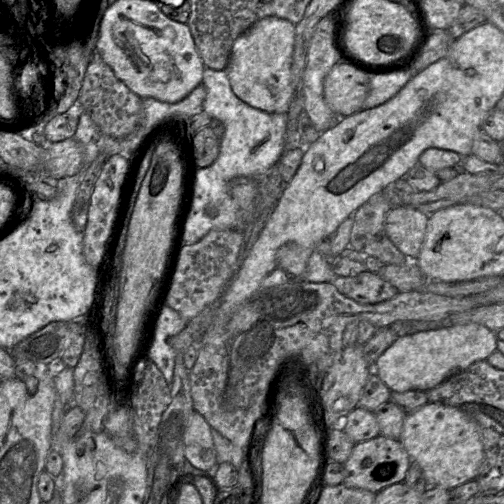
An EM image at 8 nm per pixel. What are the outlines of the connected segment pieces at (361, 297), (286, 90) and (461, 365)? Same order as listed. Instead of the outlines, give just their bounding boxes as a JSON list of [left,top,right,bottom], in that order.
[[332,271,399,304],[225,16,295,113],[372,323,497,392]]

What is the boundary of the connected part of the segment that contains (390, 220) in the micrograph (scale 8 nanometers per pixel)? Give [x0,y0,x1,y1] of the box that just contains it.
[385,207,429,260]

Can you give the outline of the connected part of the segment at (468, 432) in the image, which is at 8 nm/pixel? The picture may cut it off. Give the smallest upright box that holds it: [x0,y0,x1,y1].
[399,403,484,490]

